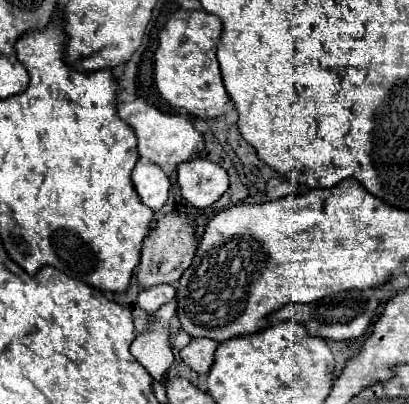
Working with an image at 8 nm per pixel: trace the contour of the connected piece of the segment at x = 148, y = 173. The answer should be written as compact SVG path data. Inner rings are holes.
M138 162L132 172L132 182L142 204L150 210L160 210L168 200L170 180L160 166L150 162Z

